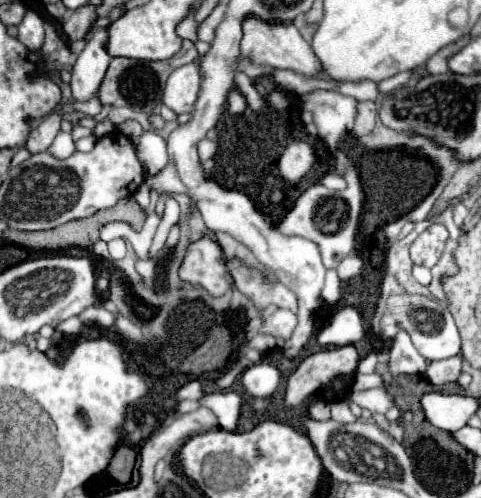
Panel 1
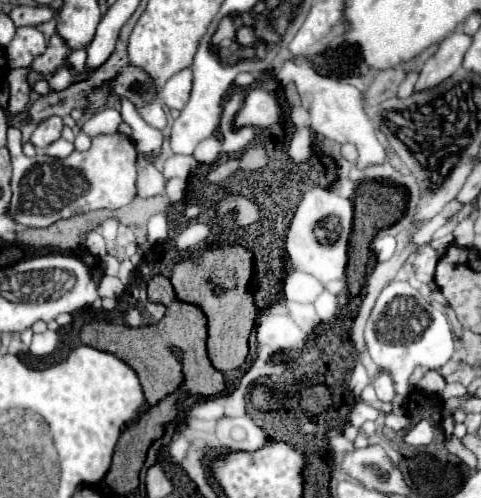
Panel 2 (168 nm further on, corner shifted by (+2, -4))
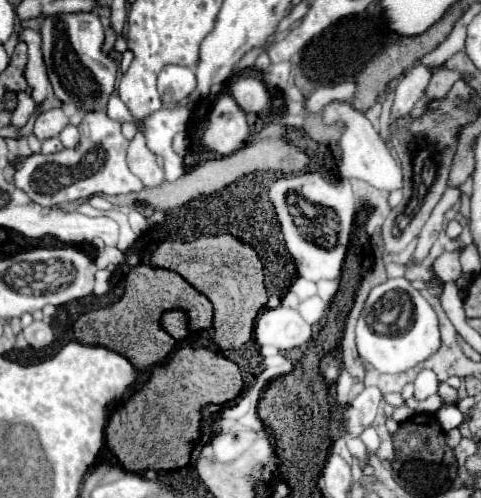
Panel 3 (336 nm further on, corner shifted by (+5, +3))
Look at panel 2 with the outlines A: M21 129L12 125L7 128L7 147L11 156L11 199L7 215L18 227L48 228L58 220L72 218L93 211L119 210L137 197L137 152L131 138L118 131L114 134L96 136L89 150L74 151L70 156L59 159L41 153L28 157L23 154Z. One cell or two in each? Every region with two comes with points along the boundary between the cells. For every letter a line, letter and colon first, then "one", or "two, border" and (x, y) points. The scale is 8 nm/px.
A: one

